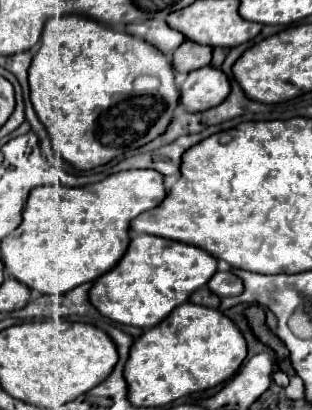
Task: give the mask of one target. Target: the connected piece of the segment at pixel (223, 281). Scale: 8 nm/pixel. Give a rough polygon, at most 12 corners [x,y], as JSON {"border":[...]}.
{"border":[[218,271],[208,289],[218,297],[244,291],[242,279],[230,271]]}

